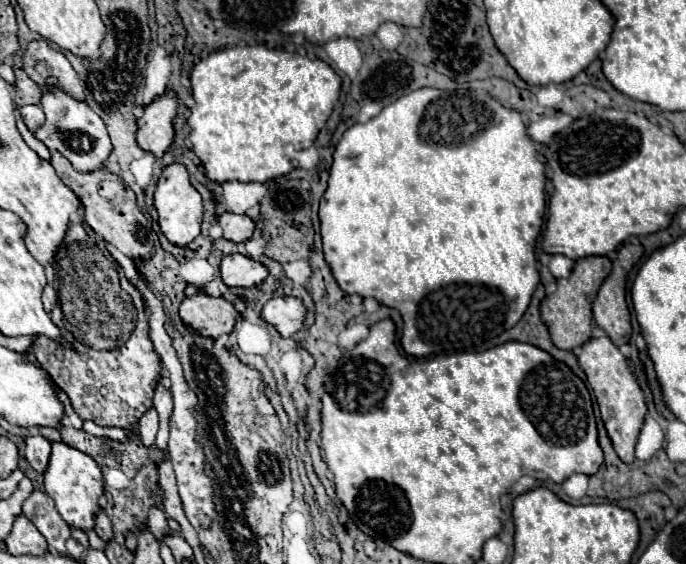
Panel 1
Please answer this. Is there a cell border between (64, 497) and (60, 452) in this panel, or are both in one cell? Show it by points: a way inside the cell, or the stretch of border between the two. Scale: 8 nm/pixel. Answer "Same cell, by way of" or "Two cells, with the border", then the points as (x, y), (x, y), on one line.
Same cell, by way of (59, 486)

